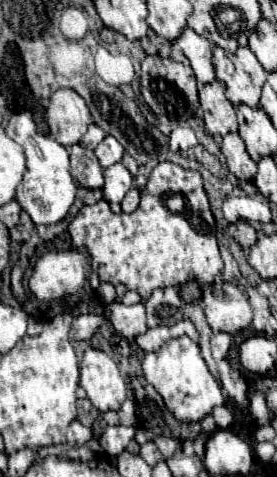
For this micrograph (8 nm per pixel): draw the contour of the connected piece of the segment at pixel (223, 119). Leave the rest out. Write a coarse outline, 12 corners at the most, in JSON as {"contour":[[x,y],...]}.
{"contour":[[217,79],[199,85],[205,131],[237,131],[233,103]]}

